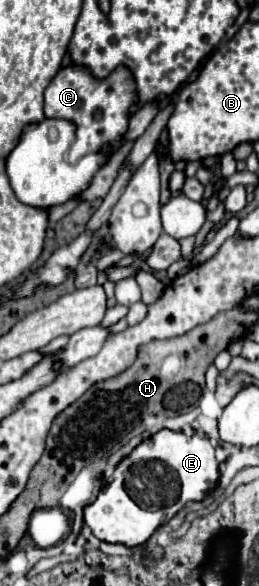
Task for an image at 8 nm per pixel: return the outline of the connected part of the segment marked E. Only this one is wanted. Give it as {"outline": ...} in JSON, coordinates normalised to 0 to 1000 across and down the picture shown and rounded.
{"outline":[[[618,734],[587,747],[556,751],[533,765],[517,765],[510,775],[456,792],[432,819],[402,829],[378,850],[324,867],[324,891],[332,898],[347,898],[355,911],[394,925],[525,935],[564,928],[571,918],[602,908],[602,901],[656,891],[726,857],[772,857],[803,850],[803,843],[842,829],[842,819],[849,819],[849,788],[834,785],[834,768],[803,747],[772,747],[757,741],[726,747],[710,737]]]}

